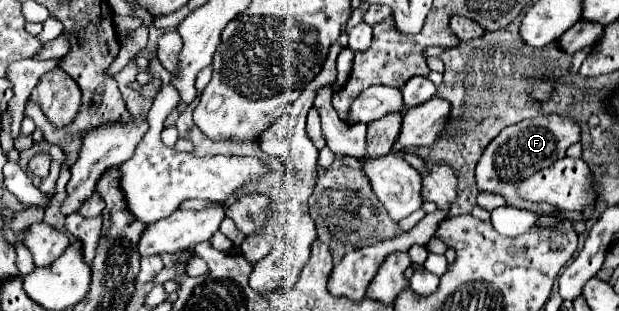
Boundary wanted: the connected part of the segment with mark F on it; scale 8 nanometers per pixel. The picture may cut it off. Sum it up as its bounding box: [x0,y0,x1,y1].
[477,114,581,216]

